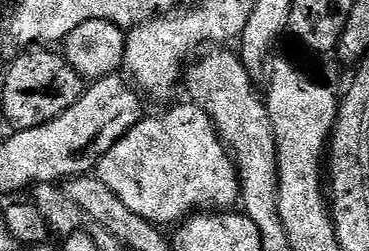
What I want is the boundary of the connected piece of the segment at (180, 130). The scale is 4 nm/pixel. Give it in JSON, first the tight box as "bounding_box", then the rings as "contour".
{"bounding_box":[95,103,239,226],"contour":[[[188,103],[177,104],[162,116],[146,115],[107,150],[95,169],[100,187],[111,190],[133,216],[158,226],[176,225],[194,214],[229,210],[239,200],[237,171],[209,113]]]}

